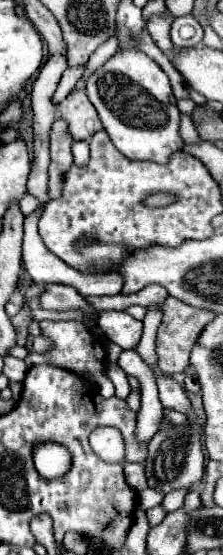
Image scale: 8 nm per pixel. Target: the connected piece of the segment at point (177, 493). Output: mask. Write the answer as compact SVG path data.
M173 490L173 492L169 492L167 496L165 496L165 500L163 500L163 506L165 506L165 510L167 512L173 512L173 510L177 510L177 508L181 508L183 506L183 498L185 498L185 494L187 494L189 490Z

